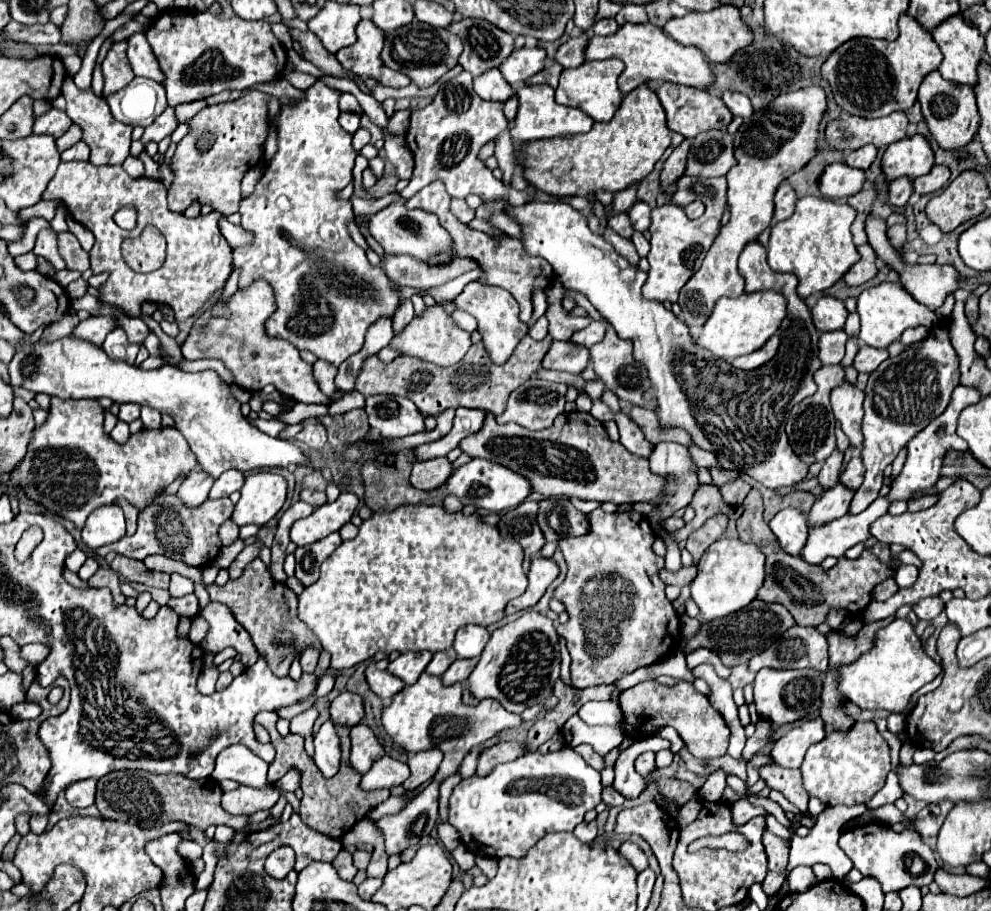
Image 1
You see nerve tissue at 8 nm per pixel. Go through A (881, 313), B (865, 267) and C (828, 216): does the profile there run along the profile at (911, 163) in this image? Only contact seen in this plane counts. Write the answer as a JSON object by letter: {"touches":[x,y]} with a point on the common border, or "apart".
{"A":"apart","B":"apart","C":"apart"}

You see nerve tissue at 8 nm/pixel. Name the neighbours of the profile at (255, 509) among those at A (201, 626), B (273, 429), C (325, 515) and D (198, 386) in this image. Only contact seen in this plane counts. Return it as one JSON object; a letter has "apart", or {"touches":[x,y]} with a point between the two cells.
{"A":"apart","B":"apart","C":"apart","D":{"touches":[256,470]}}

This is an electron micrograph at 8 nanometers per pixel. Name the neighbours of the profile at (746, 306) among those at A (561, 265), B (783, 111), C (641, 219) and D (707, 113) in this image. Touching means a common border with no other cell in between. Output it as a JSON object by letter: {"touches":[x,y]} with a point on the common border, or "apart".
{"A":{"touches":[778,293]},"B":{"touches":[717,301]},"C":"apart","D":"apart"}

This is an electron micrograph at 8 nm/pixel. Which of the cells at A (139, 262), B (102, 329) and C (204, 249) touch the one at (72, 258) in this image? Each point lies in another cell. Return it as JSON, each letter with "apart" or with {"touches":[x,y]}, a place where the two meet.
{"A":"apart","B":"apart","C":{"touches":[89,259]}}

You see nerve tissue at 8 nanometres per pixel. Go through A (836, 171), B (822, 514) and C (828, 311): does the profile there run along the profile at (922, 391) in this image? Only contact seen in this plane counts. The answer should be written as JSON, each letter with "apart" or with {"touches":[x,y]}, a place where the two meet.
{"A":"apart","B":{"touches":[851,501]},"C":"apart"}

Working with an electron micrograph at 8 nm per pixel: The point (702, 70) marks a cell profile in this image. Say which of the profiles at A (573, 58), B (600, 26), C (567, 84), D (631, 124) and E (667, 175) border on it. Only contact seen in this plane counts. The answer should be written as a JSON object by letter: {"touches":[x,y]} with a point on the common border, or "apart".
{"A":{"touches":[584,49]},"B":{"touches":[608,34]},"C":{"touches":[620,72]},"D":{"touches":[636,87]},"E":"apart"}

